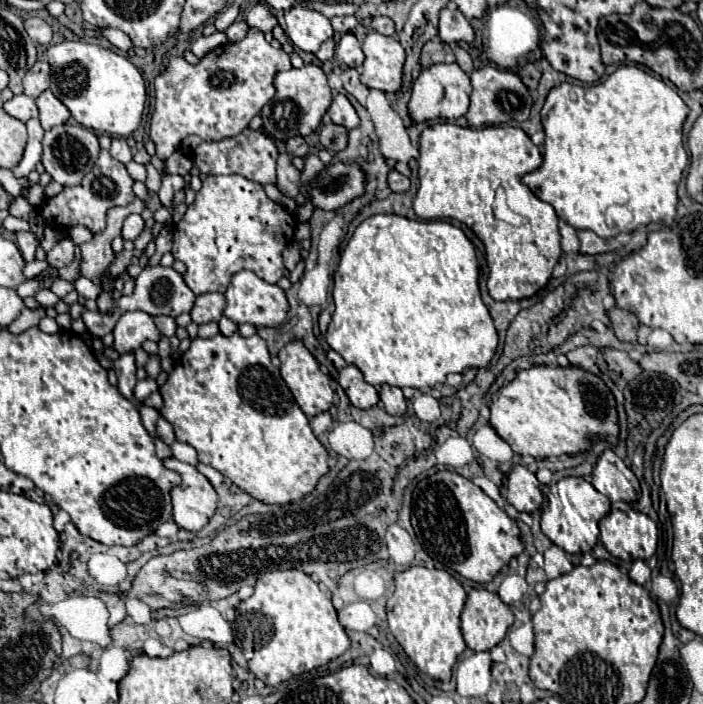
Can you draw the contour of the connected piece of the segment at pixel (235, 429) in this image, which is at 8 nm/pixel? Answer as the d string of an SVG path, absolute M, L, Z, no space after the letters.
M217 334L213 338L195 338L191 342L191 348L177 360L173 372L169 374L167 382L161 386L161 396L163 396L163 408L161 408L161 414L173 424L175 428L175 436L179 442L185 442L189 446L193 446L199 454L199 462L203 464L209 464L213 466L215 470L219 470L225 478L229 478L233 484L237 484L243 492L247 492L249 496L253 496L255 500L261 500L265 504L287 504L287 502L293 502L293 500L299 500L303 496L307 496L309 492L313 492L317 480L321 476L325 476L329 472L329 456L327 456L327 450L321 446L321 442L313 436L311 432L311 426L309 426L309 418L301 412L301 408L297 406L297 402L293 400L287 384L283 382L281 374L279 374L279 368L275 368L271 364L271 356L269 356L269 350L267 350L267 344L263 338L259 338L257 334L253 334L251 338L243 338L241 334L233 334L233 336L223 336L223 334Z

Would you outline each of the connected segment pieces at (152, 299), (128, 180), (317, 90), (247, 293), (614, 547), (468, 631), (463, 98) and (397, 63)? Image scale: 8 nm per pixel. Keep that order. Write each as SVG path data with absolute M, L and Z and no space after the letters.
M153 266L153 268L145 268L137 278L135 278L135 292L127 298L115 298L115 318L119 318L121 314L125 314L127 310L143 310L151 316L179 316L183 312L191 312L195 304L195 294L191 292L191 288L185 284L183 276L177 274L173 268L165 268L165 266Z
M101 150L95 168L83 178L83 182L79 186L65 188L61 194L57 194L53 198L47 198L43 202L41 214L43 214L43 218L51 226L71 228L75 224L83 224L93 234L97 234L99 230L103 230L103 226L105 226L105 214L107 214L107 210L111 206L117 206L117 204L125 206L125 204L129 204L135 198L135 194L133 194L133 182L135 180L129 176L125 164L121 164L115 158L111 158L111 154L107 150Z
M305 64L303 68L291 68L287 72L279 72L273 80L273 86L275 86L273 100L261 108L261 118L263 118L261 130L277 142L315 132L333 98L327 86L325 72L319 66Z
M241 270L231 278L231 284L225 292L225 298L227 298L225 316L229 320L233 320L235 324L247 322L247 324L253 324L255 328L261 328L261 326L277 328L285 320L287 310L289 310L285 292L277 284L269 284L269 282L265 282L263 278L259 278L257 274L249 272L249 270Z
M613 508L607 516L603 516L599 520L599 530L601 530L599 538L601 538L603 546L615 558L621 558L621 560L649 560L655 554L657 526L649 516L645 516L641 512L635 512L635 510L623 512L619 508Z
M471 590L461 612L461 632L475 652L497 646L513 624L511 608L489 590Z
M433 64L425 68L413 82L413 94L411 100L407 102L407 112L413 124L437 120L437 118L455 120L467 114L469 96L471 96L469 76L457 64Z
M369 32L363 40L363 52L367 58L363 62L361 82L367 88L377 88L387 94L397 92L401 88L405 62L403 46L391 36Z

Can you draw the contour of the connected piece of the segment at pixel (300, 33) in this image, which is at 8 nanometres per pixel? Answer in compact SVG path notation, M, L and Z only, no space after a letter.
M293 6L285 14L285 22L287 22L285 34L303 52L317 52L319 46L333 36L329 18L305 6Z

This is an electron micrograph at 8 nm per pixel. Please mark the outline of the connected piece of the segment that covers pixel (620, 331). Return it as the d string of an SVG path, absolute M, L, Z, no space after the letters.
M613 308L613 310L609 310L609 322L611 322L611 328L619 340L637 342L639 320L631 312L621 310L621 308Z

